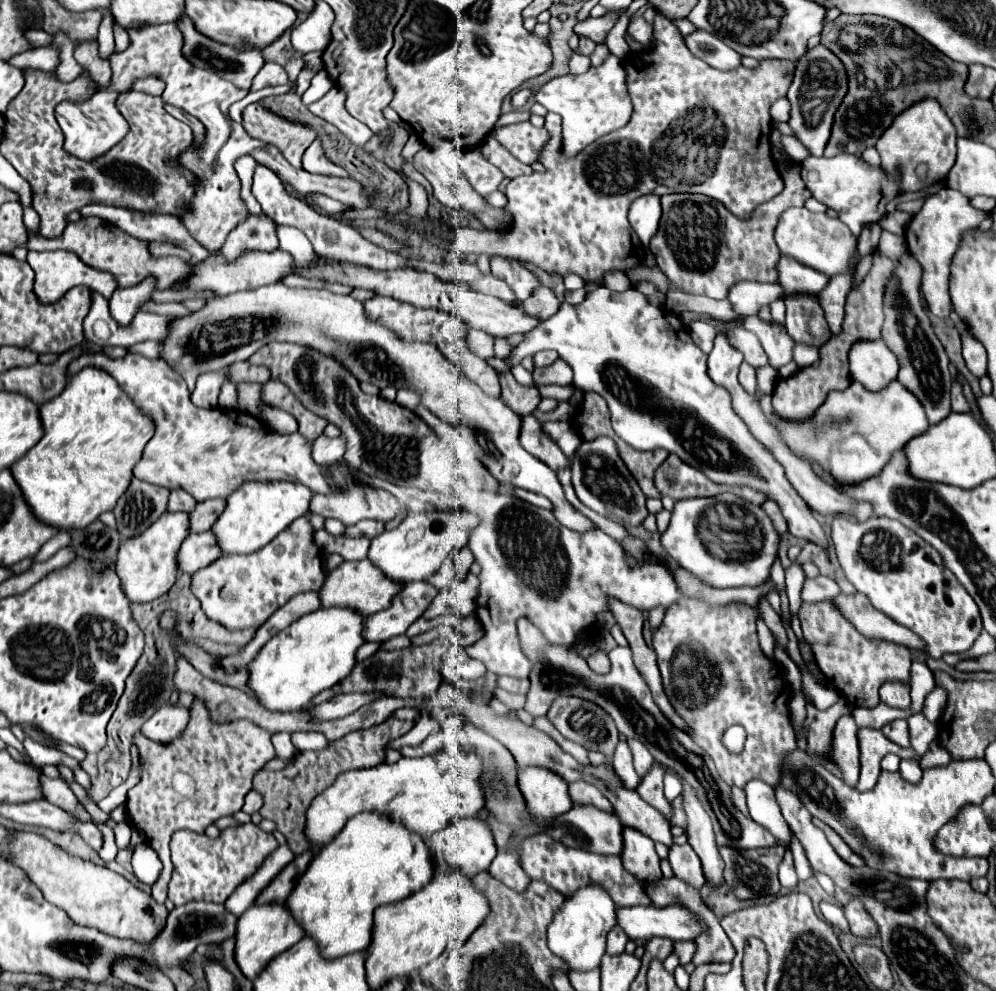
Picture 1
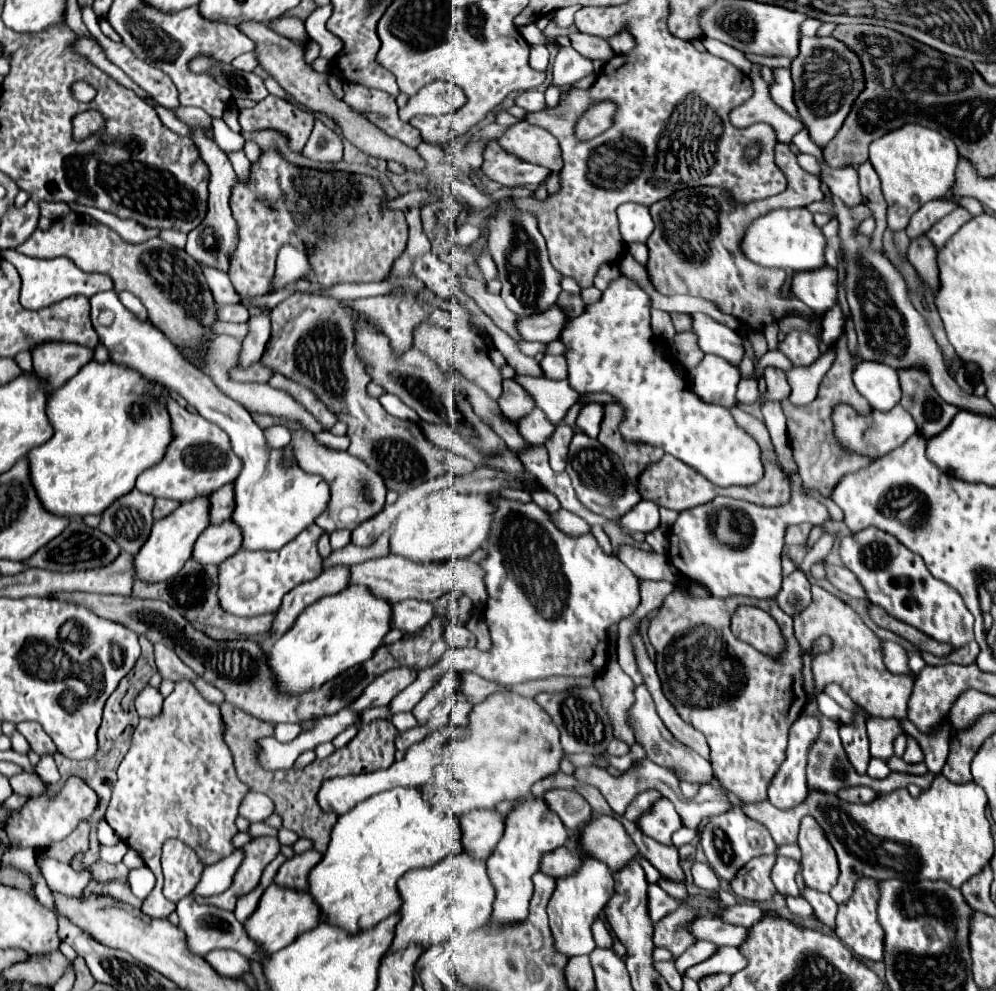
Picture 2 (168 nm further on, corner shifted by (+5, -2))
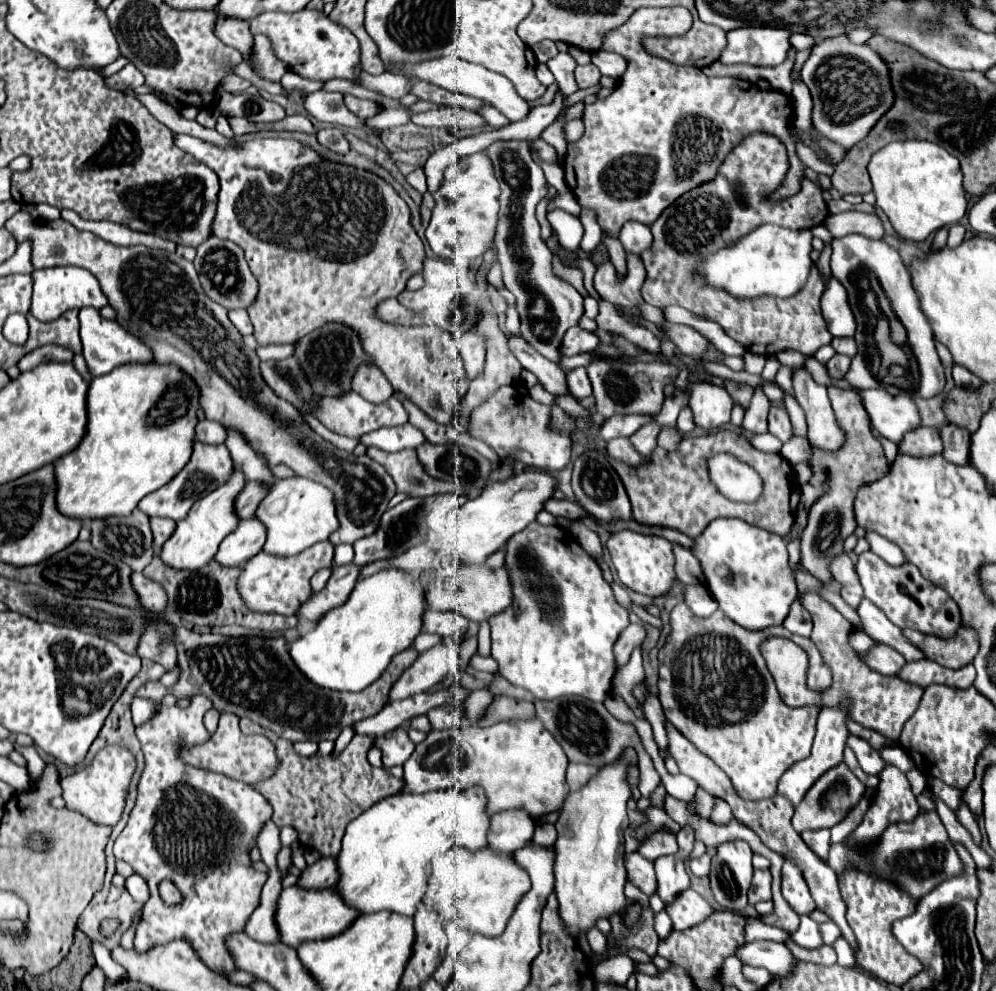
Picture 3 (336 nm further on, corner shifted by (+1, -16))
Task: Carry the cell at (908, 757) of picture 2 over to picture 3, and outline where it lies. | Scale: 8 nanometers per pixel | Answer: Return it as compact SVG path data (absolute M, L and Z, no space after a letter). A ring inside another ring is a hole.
M913 768L913 770L909 770L905 776L907 776L909 784L911 784L913 794L915 794L915 796L919 796L919 794L925 790L925 786L927 786L927 780L923 778L923 774L921 774L919 770L915 770L915 768Z

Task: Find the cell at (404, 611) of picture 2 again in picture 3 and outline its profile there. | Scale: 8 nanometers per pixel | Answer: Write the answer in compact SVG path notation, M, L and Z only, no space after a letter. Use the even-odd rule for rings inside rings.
M429 610L423 618L423 630L433 632L439 636L451 636L451 638L463 638L467 632L469 620L465 622L465 616L457 612L433 612Z

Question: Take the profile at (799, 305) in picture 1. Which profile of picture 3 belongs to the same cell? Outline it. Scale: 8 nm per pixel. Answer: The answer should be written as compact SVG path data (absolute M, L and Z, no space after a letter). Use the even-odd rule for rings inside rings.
M797 368L793 372L793 388L795 388L795 398L799 406L805 410L805 418L809 426L807 438L811 446L825 452L835 452L843 448L845 432L843 428L839 428L835 420L835 414L827 396L827 388L817 384L805 368ZM803 388L809 388L809 390L803 392Z

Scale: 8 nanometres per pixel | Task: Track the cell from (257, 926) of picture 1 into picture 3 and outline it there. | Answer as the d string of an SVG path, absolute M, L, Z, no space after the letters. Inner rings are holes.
M291 886L291 888L283 888L279 896L275 922L281 932L281 942L297 948L301 942L307 942L307 940L325 940L325 938L337 936L339 932L343 932L343 928L349 928L359 916L361 912L351 908L341 898L335 886L325 890L305 890L299 886Z

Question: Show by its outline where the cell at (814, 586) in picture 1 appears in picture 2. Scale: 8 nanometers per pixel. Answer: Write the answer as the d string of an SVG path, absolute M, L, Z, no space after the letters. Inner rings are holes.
M799 570L783 578L781 592L777 594L777 604L781 610L785 610L789 616L795 616L803 612L811 602L811 584L807 576Z

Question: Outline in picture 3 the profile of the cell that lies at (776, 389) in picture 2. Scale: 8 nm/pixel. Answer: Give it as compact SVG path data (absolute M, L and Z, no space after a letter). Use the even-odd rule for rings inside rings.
M773 404L771 410L769 410L769 432L771 432L775 438L779 438L783 444L793 438L789 414L787 414L783 408L779 408L777 404Z

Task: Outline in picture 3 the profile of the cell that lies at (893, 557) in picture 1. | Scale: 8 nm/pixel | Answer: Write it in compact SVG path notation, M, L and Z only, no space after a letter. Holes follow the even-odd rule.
M863 552L857 560L857 574L865 592L865 598L871 600L883 614L899 628L919 630L923 634L933 634L939 638L949 638L961 626L961 616L957 604L943 592L939 586L931 584L927 578L921 576L919 568L913 564L891 566L881 560L877 554Z

